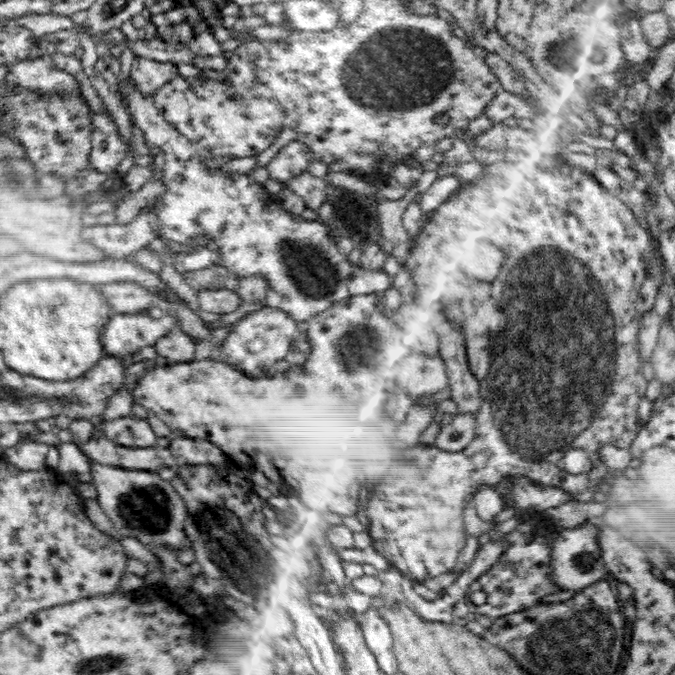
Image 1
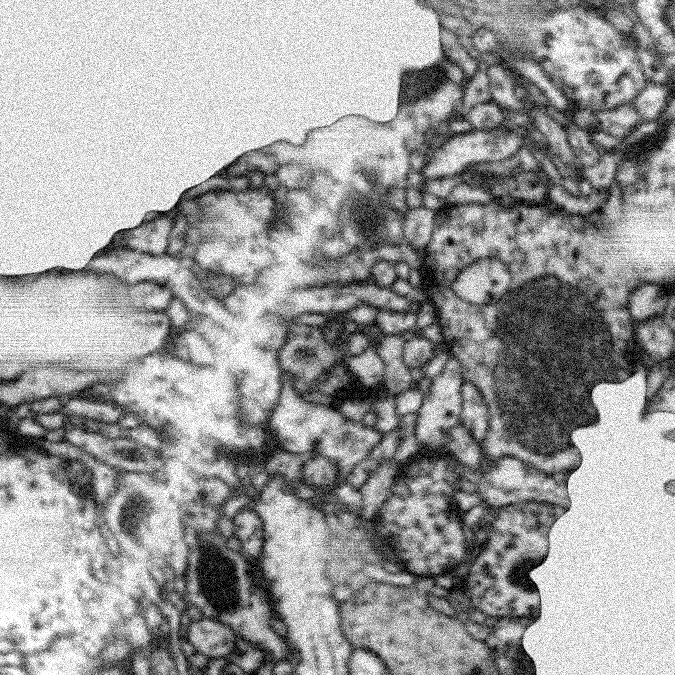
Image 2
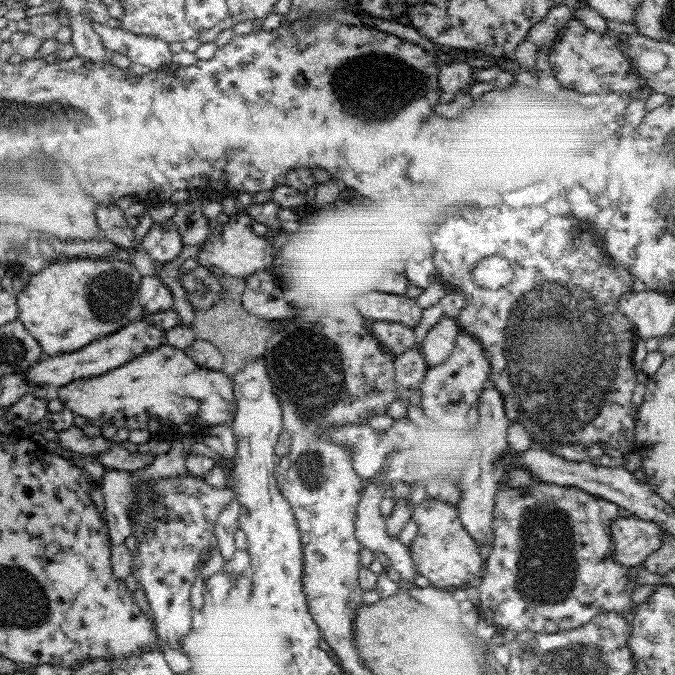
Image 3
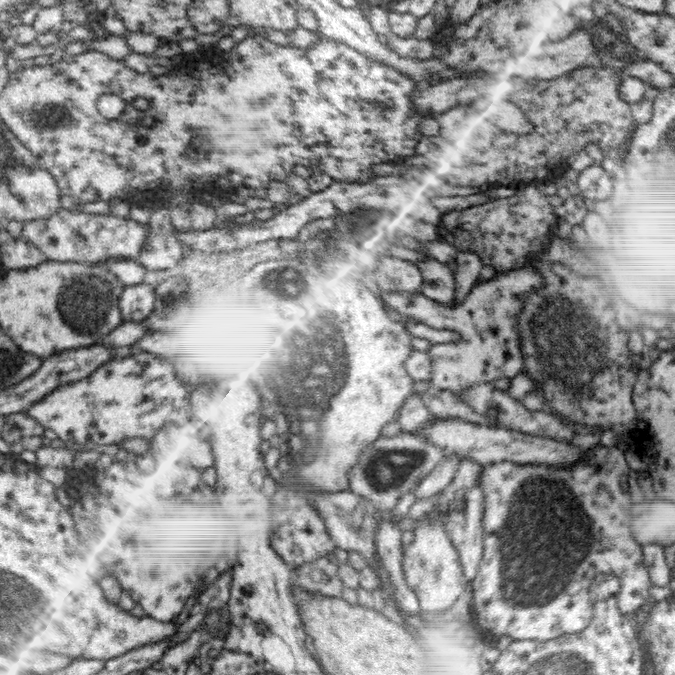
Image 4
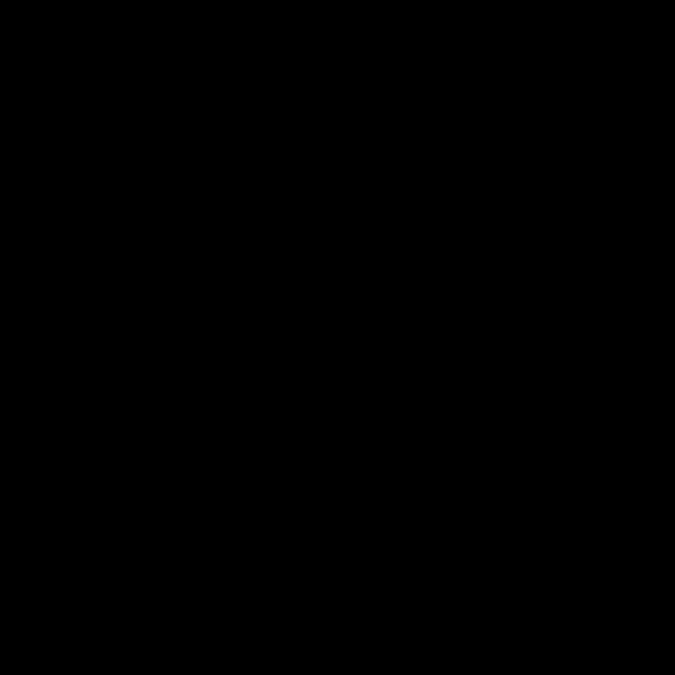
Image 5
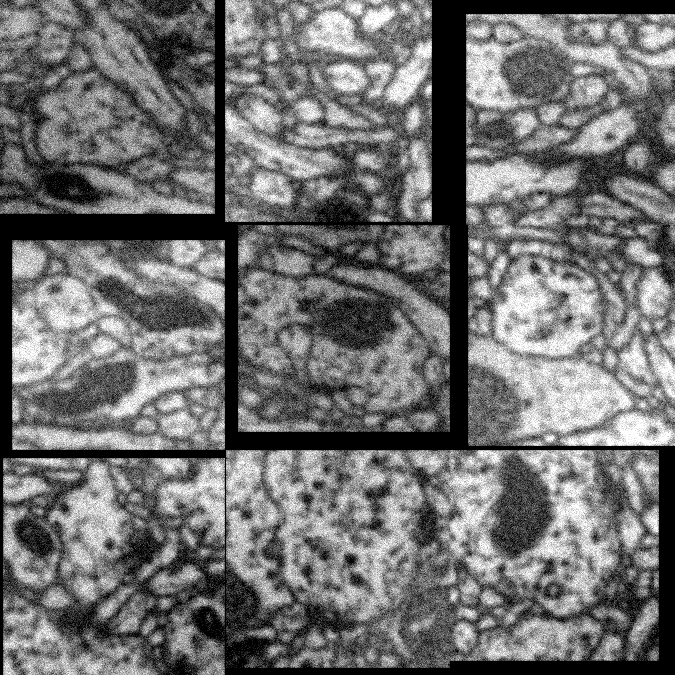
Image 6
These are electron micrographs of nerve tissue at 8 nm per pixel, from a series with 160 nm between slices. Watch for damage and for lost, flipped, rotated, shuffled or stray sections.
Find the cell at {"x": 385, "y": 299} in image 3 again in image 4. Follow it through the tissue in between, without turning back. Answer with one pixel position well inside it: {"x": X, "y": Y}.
{"x": 490, "y": 347}

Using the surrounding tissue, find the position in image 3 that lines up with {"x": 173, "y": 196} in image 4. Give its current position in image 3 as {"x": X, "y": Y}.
{"x": 181, "y": 197}

